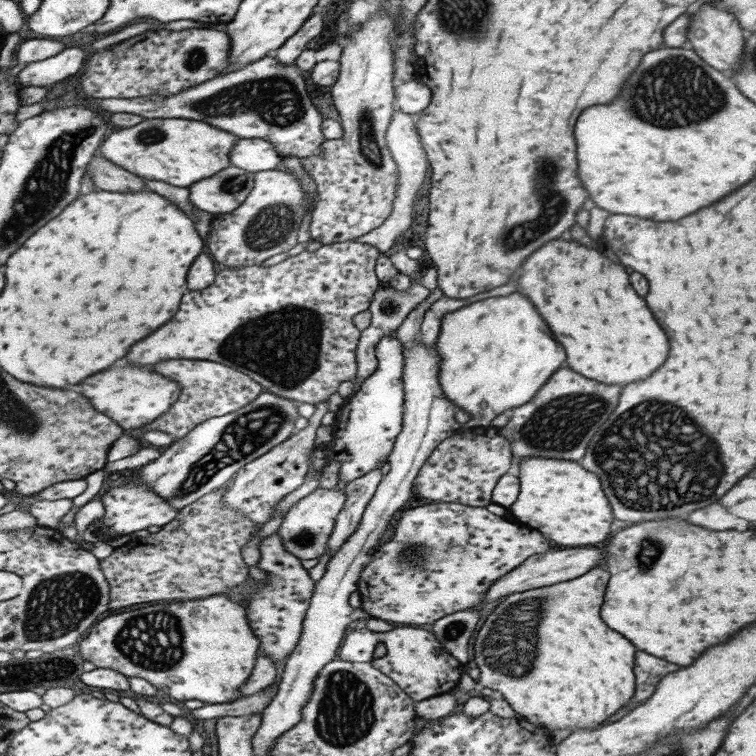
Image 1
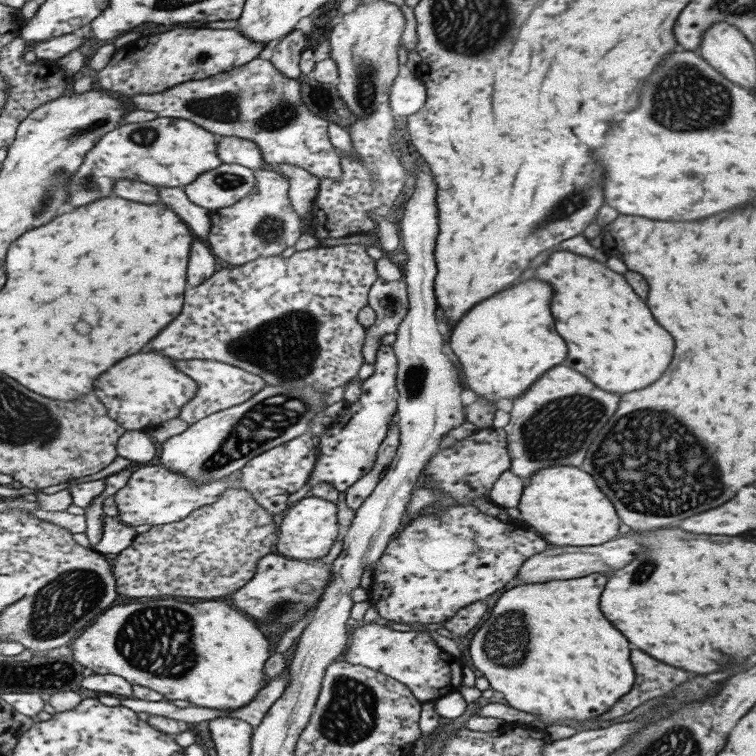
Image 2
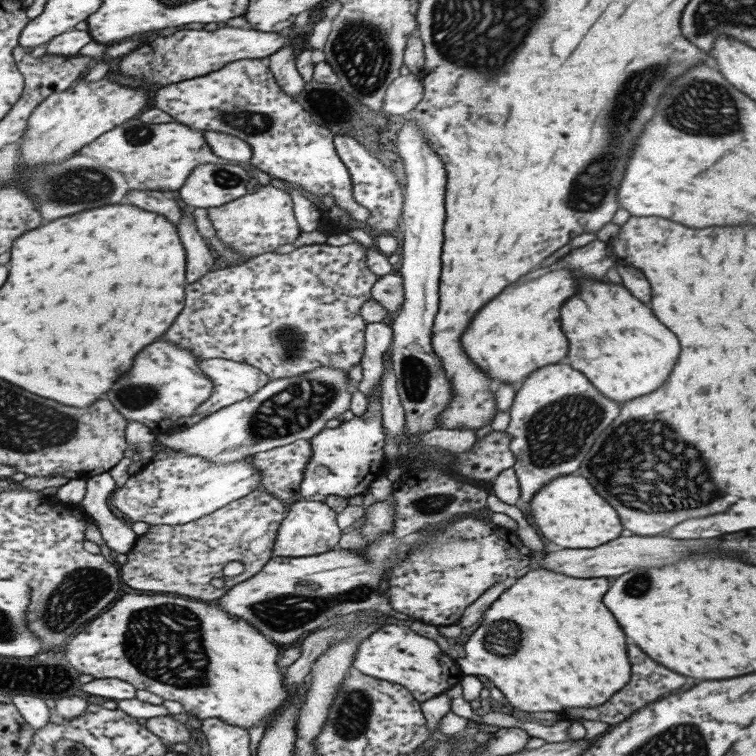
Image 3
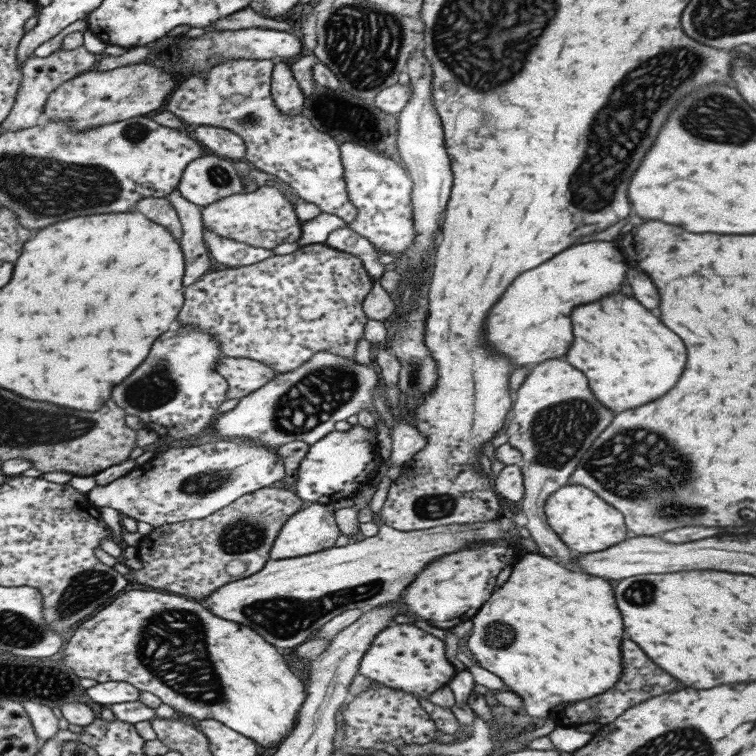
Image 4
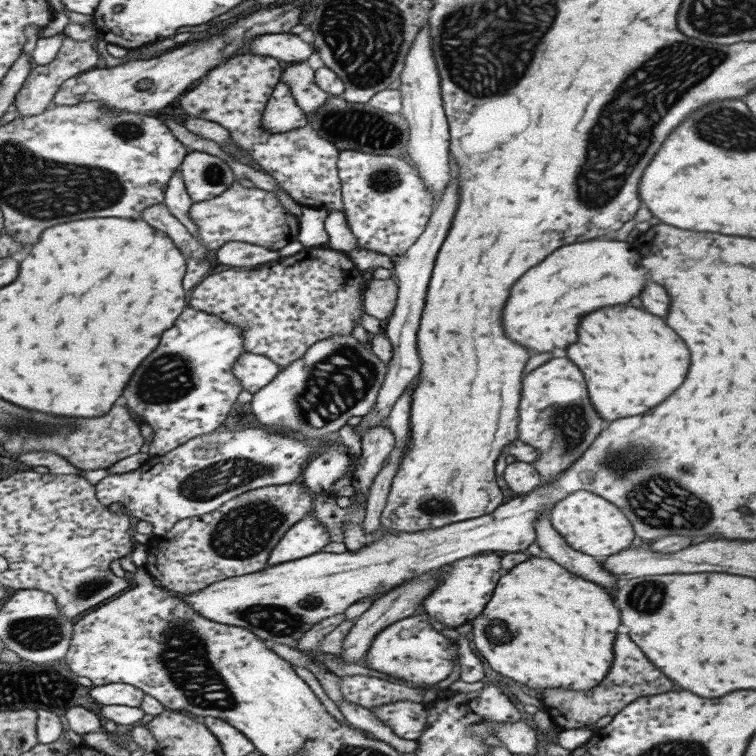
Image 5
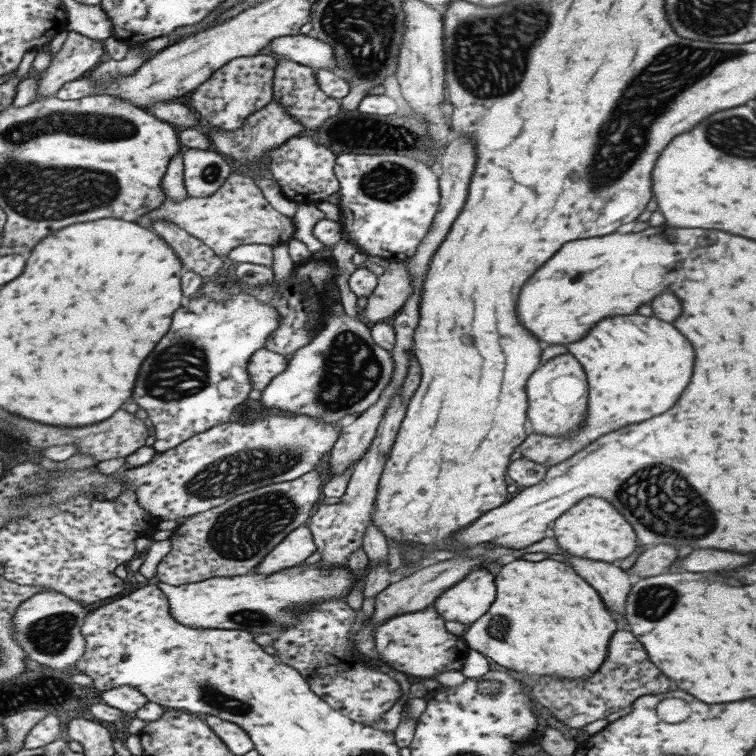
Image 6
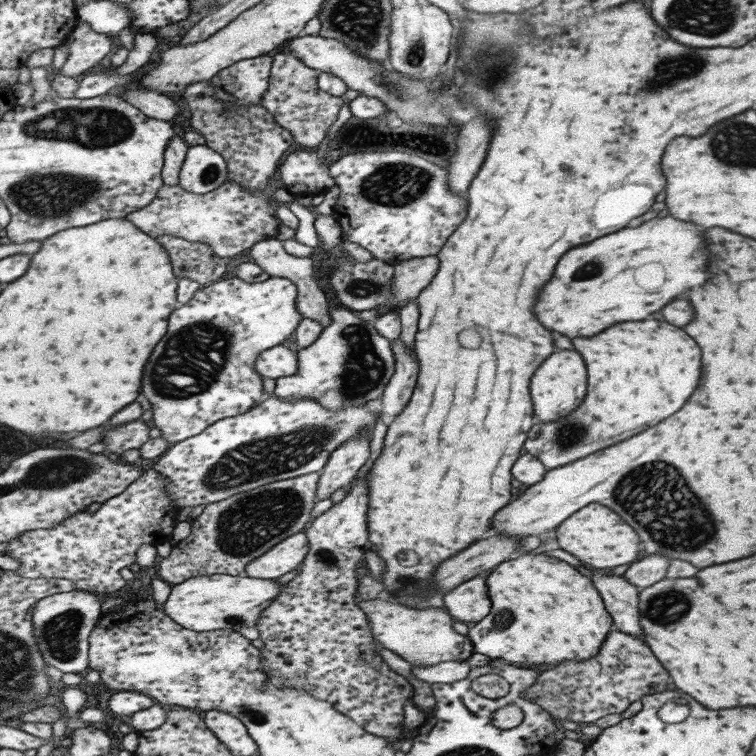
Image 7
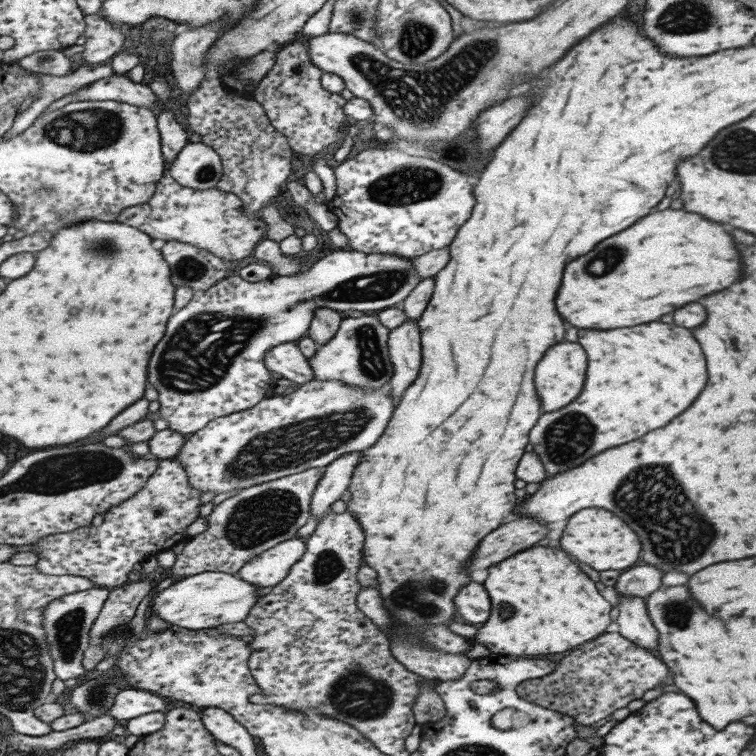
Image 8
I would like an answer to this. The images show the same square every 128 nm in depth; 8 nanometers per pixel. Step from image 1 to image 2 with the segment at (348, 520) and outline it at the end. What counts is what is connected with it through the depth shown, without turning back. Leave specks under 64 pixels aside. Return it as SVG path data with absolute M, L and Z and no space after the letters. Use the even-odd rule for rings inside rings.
M397 415L392 416L392 425L388 427L386 438L382 441L377 452L376 464L373 470L356 480L348 490L345 490L346 504L350 509L358 510L358 507L372 494L379 482L380 473L392 462L399 444L400 427L398 427Z

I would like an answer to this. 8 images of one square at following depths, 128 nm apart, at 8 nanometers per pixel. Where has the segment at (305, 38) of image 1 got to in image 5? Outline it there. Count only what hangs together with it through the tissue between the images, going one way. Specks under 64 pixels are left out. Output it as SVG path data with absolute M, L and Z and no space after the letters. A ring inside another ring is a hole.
M278 82L262 114L260 129L276 135L303 128L308 124L308 118L296 105L290 88L284 82Z

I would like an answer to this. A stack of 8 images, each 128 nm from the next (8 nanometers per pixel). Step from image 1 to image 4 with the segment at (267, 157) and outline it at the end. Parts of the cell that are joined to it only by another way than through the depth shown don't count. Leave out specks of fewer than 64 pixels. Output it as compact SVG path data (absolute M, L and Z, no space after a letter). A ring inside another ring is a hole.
M208 125L194 126L194 128L196 128L196 132L192 134L192 138L208 149L211 154L229 160L233 160L233 158L245 160L246 144L238 134Z

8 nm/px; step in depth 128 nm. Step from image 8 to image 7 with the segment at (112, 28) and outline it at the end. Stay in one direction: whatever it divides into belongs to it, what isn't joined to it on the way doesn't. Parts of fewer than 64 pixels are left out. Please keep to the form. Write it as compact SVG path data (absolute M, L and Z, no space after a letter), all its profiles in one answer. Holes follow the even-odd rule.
M79 21L72 30L71 37L74 41L67 44L69 55L59 69L62 75L69 77L76 78L90 70L116 46L115 37L93 31L86 21Z

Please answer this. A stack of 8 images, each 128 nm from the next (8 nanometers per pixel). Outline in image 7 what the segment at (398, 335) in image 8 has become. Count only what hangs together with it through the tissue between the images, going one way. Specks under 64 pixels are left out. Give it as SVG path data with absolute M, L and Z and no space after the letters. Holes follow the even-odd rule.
M398 337L391 342L394 352L394 375L388 381L382 393L382 413L385 423L389 425L404 406L416 388L420 363L413 349L408 349L406 343Z

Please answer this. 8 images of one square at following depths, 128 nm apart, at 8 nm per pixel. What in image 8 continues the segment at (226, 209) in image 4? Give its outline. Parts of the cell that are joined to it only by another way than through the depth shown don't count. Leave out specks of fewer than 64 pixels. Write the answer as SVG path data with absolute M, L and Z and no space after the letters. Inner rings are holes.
M168 174L158 181L148 202L122 210L115 221L144 230L154 240L177 241L208 250L225 261L240 261L253 254L268 228L257 214L244 216L242 200L236 194L217 187L208 190L186 188Z

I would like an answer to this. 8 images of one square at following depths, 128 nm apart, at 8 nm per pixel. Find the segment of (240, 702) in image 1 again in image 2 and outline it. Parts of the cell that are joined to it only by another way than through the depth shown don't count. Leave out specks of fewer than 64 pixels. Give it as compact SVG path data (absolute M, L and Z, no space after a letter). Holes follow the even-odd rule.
M280 673L277 677L274 677L258 694L256 694L254 700L244 708L238 708L238 710L232 710L232 713L224 713L224 710L214 710L212 708L200 708L198 706L191 706L185 708L179 708L174 704L170 703L170 701L160 700L160 702L154 701L145 701L137 698L124 697L120 698L120 705L126 706L130 708L130 710L134 710L133 712L141 713L145 712L149 715L155 716L164 716L166 718L180 720L186 723L201 723L203 721L210 721L217 717L233 717L236 719L247 721L253 729L258 728L260 724L264 721L268 710L270 707L282 696L284 690L286 690L286 686L288 686L288 680L290 680L290 675Z

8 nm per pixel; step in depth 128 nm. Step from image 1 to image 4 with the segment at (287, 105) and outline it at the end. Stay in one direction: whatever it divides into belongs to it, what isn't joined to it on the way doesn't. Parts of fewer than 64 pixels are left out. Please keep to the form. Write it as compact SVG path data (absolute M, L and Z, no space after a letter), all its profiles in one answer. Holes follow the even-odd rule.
M228 59L202 71L202 74L192 74L184 78L184 82L176 86L176 90L170 94L166 108L184 122L224 128L238 134L246 144L245 160L249 161L251 167L280 178L290 188L294 188L296 196L316 204L322 213L338 215L344 222L351 223L358 215L358 210L348 198L339 144L328 134L319 132L302 114L290 117L282 115L274 107L271 94L272 70L273 59Z

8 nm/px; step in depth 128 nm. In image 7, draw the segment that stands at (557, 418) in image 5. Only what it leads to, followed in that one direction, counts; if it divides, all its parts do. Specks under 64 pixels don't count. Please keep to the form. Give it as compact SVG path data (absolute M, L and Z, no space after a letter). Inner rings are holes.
M560 350L548 356L532 376L530 392L538 422L552 422L570 414L586 394L586 364L582 356L576 350Z

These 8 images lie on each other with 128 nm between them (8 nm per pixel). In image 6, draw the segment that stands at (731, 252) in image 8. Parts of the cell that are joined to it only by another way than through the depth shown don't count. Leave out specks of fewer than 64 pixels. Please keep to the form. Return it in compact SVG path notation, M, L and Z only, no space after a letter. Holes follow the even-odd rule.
M652 226L636 234L606 234L598 238L586 238L578 242L564 244L562 250L552 256L548 264L544 264L542 270L538 270L520 292L520 320L528 330L532 330L540 340L548 344L570 344L588 334L590 328L594 328L602 318L608 316L626 316L636 314L640 306L650 304L656 296L660 296L674 280L674 270L668 268L672 264L678 264L676 252L666 254L668 246L674 246L670 240L670 228L666 226Z

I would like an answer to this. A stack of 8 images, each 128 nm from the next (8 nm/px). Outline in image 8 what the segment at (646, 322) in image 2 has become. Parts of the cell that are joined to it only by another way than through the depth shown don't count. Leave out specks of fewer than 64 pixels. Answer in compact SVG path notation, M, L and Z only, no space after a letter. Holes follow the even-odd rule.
M648 322L620 330L578 330L578 342L588 352L588 372L580 396L568 406L554 412L543 412L529 434L532 450L540 458L546 478L572 470L604 450L638 440L646 432L666 426L698 398L708 380L700 344L694 340L692 330L682 326Z

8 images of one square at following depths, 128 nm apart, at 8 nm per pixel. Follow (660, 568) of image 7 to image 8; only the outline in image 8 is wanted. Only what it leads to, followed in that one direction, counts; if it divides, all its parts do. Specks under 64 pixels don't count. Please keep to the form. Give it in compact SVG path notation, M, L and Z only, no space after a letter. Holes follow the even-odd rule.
M636 566L624 571L615 584L617 595L646 599L662 586L662 572L654 566Z

